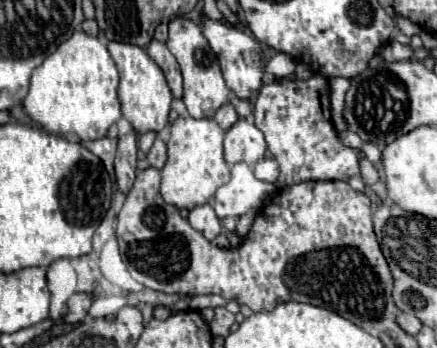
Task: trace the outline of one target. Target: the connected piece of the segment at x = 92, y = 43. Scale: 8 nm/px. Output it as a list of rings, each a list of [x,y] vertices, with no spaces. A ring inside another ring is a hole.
[[[78,30],[32,72],[24,110],[52,134],[76,134],[82,142],[104,138],[108,128],[122,116],[118,102],[118,70],[108,48],[94,36]]]

